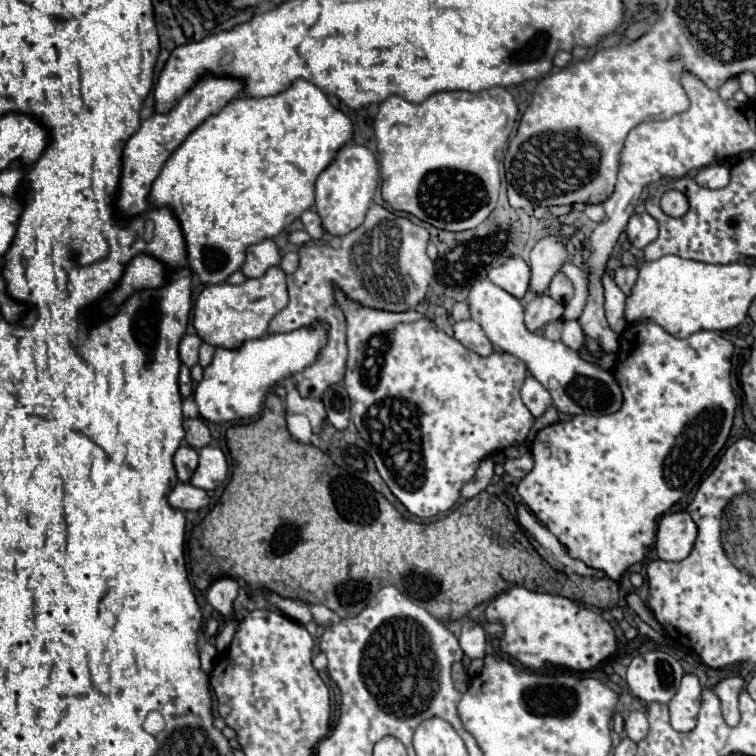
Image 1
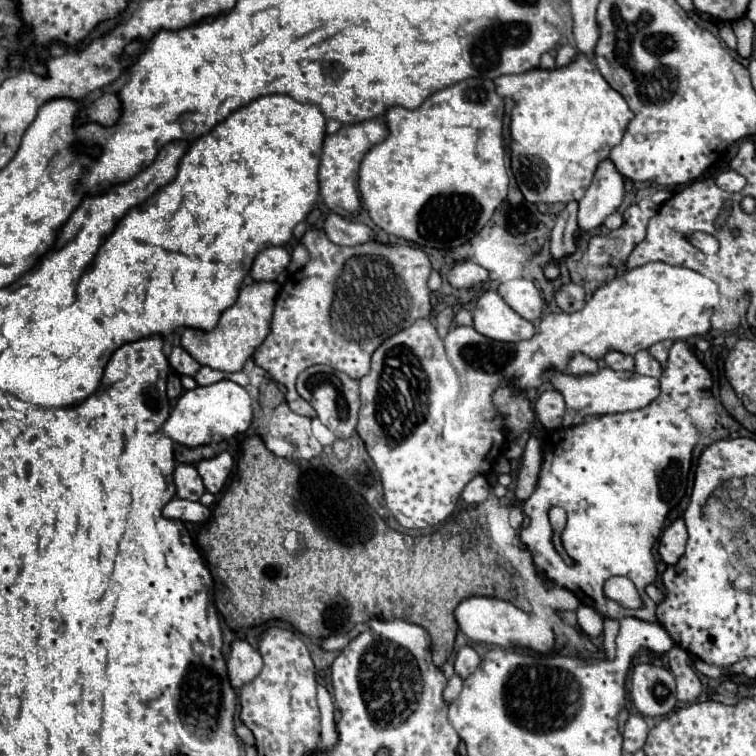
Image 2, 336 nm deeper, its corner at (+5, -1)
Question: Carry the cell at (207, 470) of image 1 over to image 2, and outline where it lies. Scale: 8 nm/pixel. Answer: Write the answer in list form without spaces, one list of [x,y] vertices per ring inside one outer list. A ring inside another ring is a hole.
[[[221,453],[213,459],[203,459],[203,463],[197,463],[197,471],[205,483],[205,489],[213,495],[217,495],[223,489],[231,473],[231,467],[233,467],[233,457],[229,453]]]

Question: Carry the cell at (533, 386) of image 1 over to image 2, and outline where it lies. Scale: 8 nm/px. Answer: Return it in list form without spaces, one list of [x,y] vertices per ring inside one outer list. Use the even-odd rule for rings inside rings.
[[[545,391],[535,403],[535,411],[545,429],[561,427],[563,413],[565,413],[563,395],[559,391]]]

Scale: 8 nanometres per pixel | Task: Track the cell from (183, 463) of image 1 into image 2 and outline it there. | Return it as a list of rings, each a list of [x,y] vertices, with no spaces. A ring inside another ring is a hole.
[[[177,465],[175,485],[177,485],[177,495],[181,499],[199,501],[199,497],[205,493],[203,481],[201,481],[195,465]]]

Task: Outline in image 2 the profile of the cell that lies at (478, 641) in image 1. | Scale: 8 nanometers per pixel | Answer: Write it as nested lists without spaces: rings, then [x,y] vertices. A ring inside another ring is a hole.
[[[469,645],[461,647],[459,653],[457,653],[457,659],[455,659],[455,673],[457,673],[461,679],[467,679],[467,677],[475,671],[477,665],[479,665],[479,655],[477,655],[477,651],[475,651],[473,647],[469,647]]]

